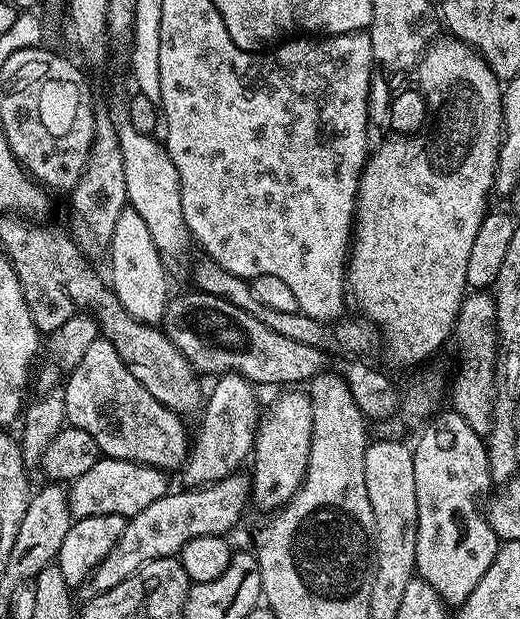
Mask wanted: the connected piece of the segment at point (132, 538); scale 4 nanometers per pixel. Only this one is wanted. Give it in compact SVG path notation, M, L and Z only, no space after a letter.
M238 472L227 476L223 480L213 483L212 486L200 488L181 488L178 494L167 492L159 496L159 500L154 500L148 508L143 508L134 518L128 519L123 528L123 536L119 536L119 544L107 552L107 556L89 576L89 581L80 587L79 593L82 599L88 600L94 594L107 592L107 588L115 588L115 584L120 584L122 580L127 580L127 576L135 576L135 572L141 570L143 564L151 560L160 558L171 558L180 555L181 549L195 536L225 536L237 526L237 521L245 514L245 505L248 507L251 502L251 478L248 473Z

